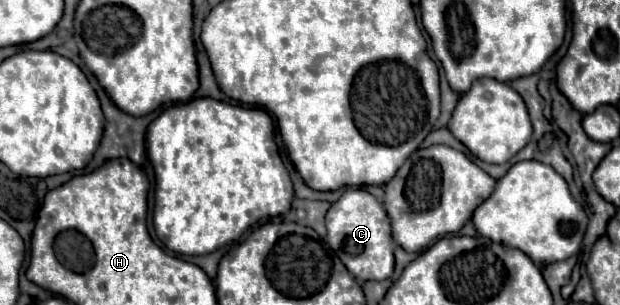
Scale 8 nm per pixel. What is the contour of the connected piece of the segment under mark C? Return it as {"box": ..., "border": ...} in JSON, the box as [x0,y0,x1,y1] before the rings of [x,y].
{"box":[327,189,393,281],"border":[[[347,189],[327,211],[327,245],[337,253],[355,279],[385,281],[393,275],[393,237],[391,223],[383,205],[365,189]]]}

